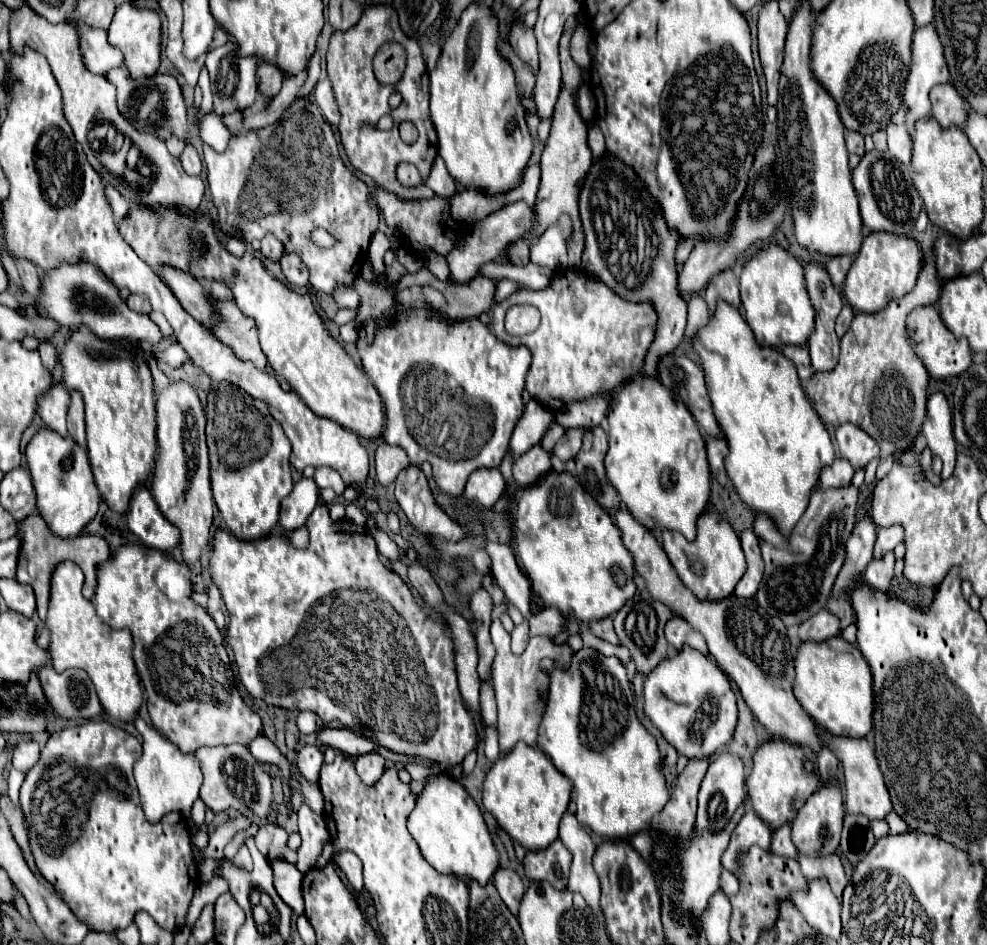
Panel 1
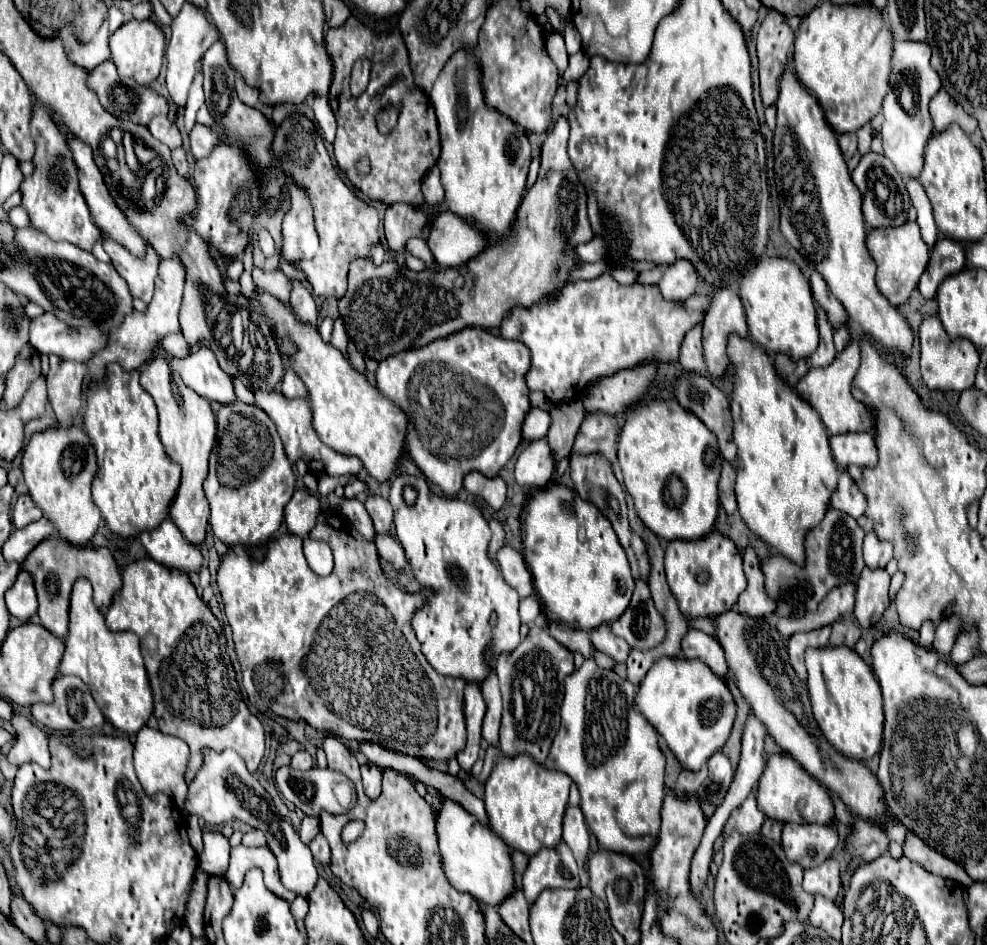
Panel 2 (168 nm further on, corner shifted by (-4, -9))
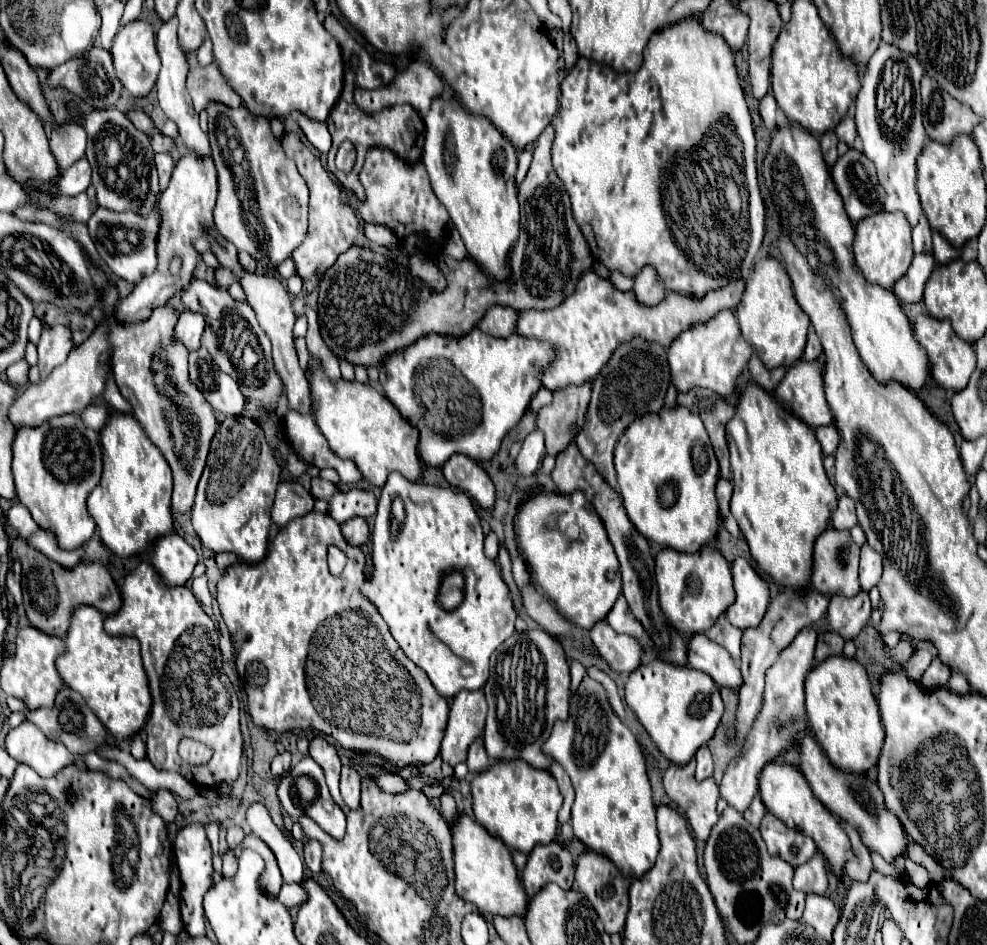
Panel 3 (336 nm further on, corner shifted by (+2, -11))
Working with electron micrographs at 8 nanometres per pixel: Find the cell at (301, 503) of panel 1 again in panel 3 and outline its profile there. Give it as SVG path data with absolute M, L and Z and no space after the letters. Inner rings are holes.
M294 480L280 482L272 506L272 520L278 526L286 526L290 520L308 514L312 508L314 508L314 498L302 484Z

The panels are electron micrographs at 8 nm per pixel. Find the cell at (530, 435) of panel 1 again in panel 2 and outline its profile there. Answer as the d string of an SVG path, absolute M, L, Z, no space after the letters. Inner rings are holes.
M530 408L522 426L522 438L528 442L546 438L548 426L550 426L550 412L542 408Z

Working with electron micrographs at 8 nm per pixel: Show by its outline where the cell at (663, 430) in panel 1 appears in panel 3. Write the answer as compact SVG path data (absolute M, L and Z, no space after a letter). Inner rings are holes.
M686 406L662 408L660 414L646 414L634 420L634 424L626 428L626 432L616 444L614 464L626 514L644 538L648 538L654 544L692 554L716 536L720 516L714 494L718 482L718 460L714 456L702 420L696 414L692 414Z

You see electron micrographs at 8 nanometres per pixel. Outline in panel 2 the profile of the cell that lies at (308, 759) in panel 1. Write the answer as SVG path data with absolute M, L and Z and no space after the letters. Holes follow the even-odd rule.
M300 750L300 752L296 752L296 754L292 756L290 766L292 766L294 770L310 770L310 768L314 766L314 758L312 758L306 750Z

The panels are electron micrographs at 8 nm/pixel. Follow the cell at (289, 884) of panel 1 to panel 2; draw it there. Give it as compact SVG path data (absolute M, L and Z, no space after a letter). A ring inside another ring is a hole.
M238 846L232 850L232 858L242 858L244 856L244 862L246 866L238 866L238 870L246 870L246 868L260 868L264 872L264 882L266 882L266 888L272 890L276 896L288 900L288 902L294 902L296 894L294 892L288 892L282 882L280 882L280 876L278 876L278 866L276 866L276 858L274 854L268 850L268 848L256 848L256 850L250 850L250 848L244 848L244 854L238 854L244 846Z

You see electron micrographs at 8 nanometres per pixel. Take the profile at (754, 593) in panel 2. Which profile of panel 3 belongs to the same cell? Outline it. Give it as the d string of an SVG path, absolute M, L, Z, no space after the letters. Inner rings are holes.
M736 558L732 562L732 578L736 602L726 610L726 616L730 624L740 630L754 628L762 622L768 610L768 586L744 558Z

